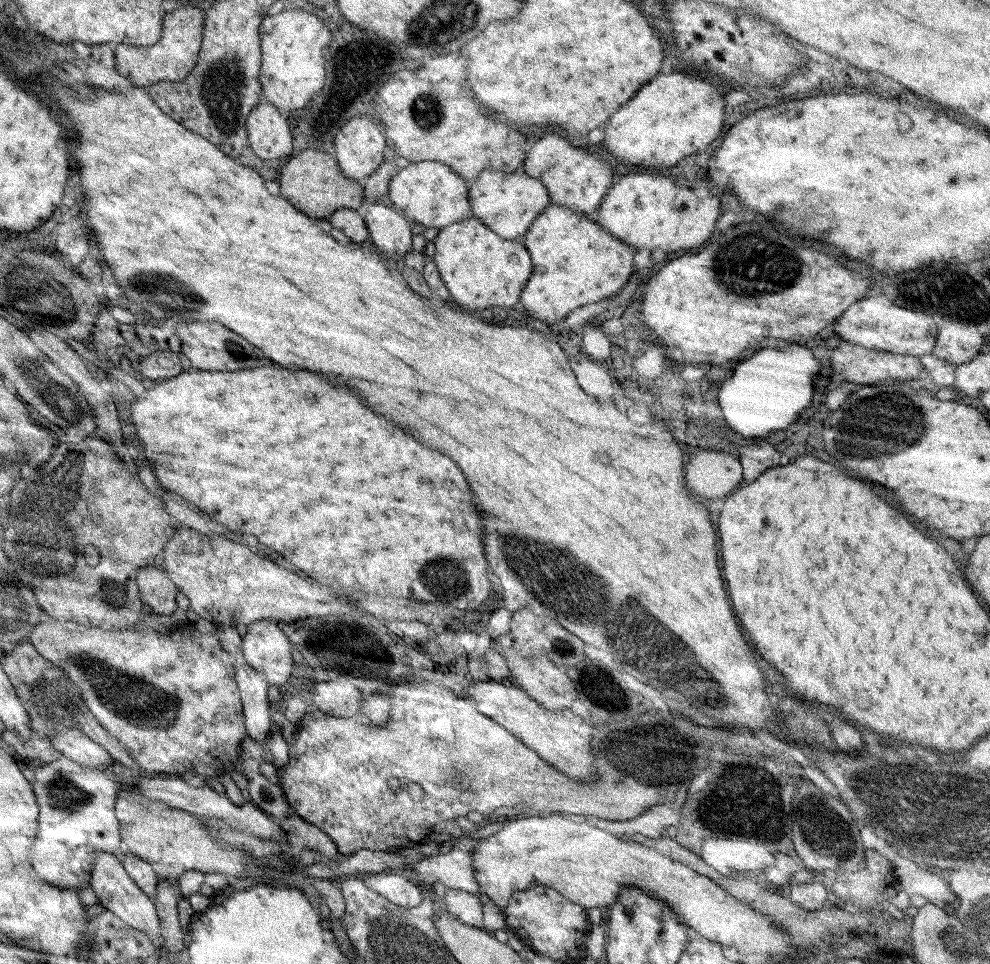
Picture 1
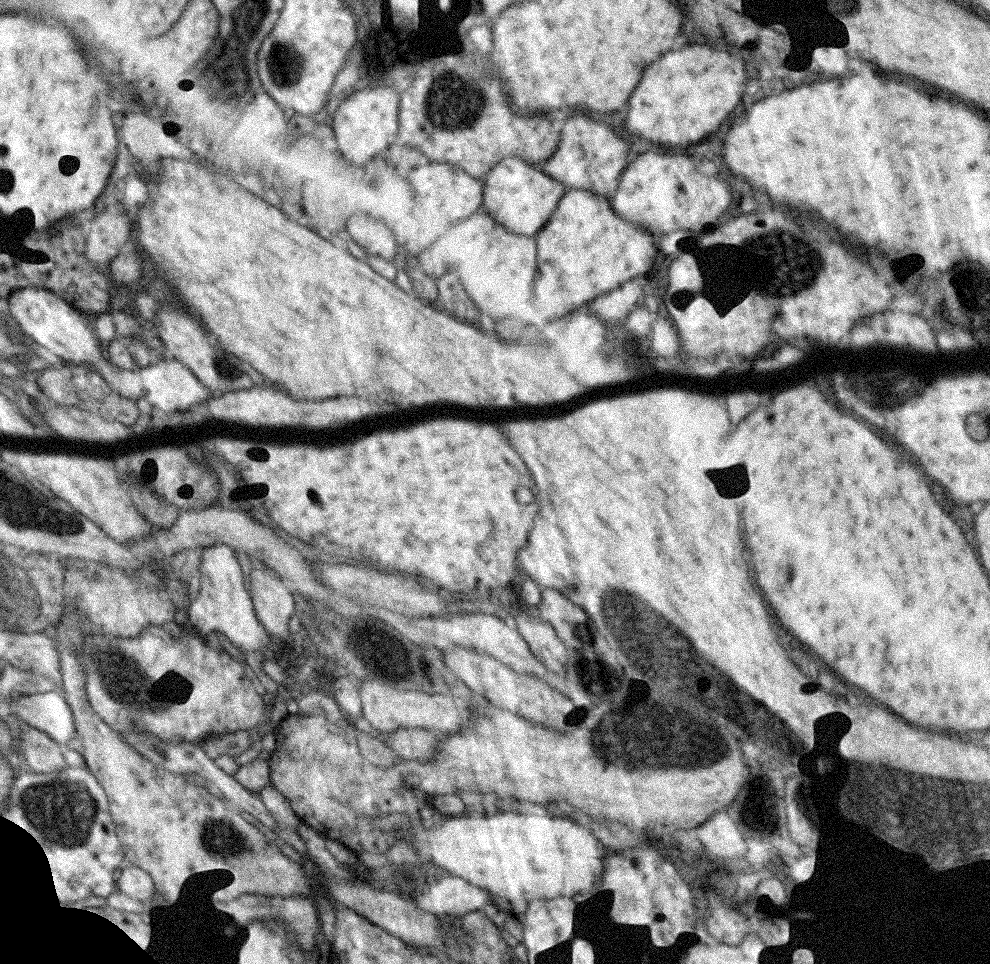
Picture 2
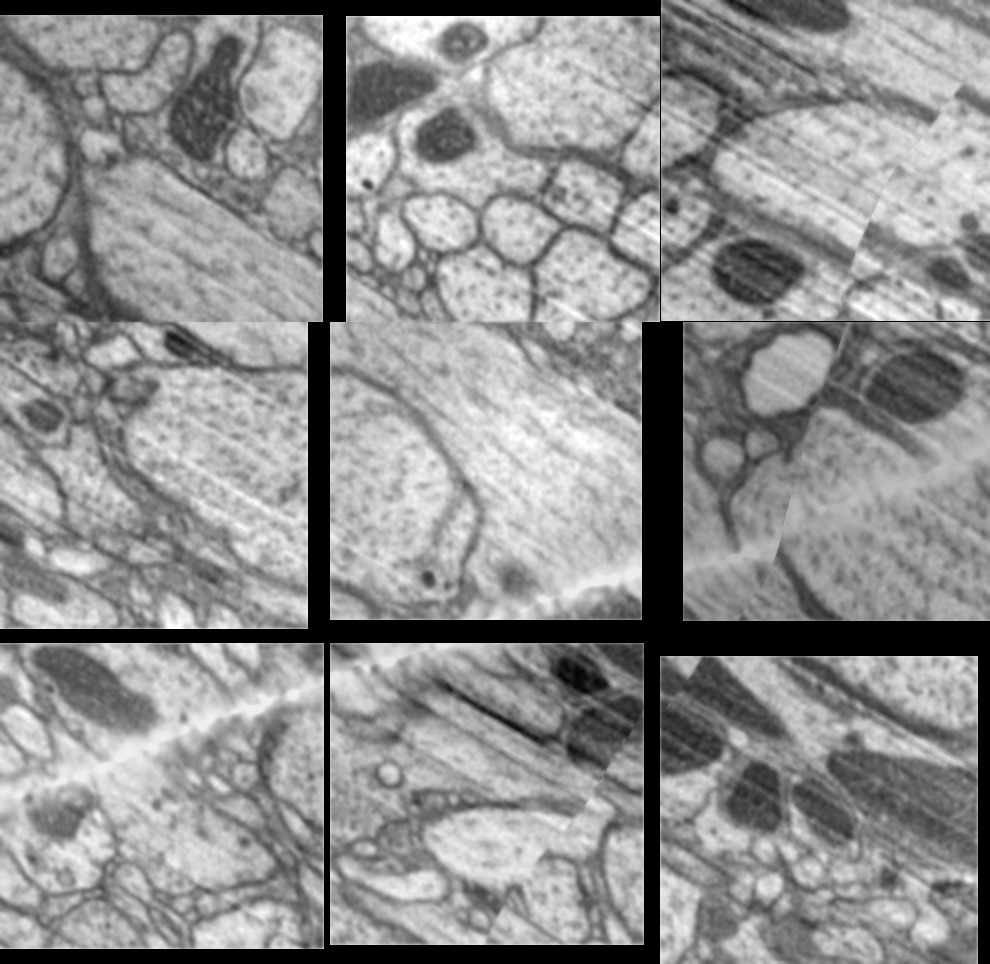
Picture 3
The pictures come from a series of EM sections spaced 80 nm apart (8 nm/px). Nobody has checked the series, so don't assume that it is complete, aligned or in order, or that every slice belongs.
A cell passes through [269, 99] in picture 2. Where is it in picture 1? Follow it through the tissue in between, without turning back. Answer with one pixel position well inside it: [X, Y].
[270, 137]

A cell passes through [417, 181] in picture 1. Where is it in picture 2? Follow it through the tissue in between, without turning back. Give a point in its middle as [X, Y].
[444, 196]

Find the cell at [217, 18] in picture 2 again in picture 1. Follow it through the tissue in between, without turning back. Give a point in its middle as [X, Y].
[173, 59]

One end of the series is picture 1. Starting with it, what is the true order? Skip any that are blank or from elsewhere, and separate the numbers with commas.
1, 3, 2

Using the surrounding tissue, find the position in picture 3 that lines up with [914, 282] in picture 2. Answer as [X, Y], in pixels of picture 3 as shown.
[918, 248]

